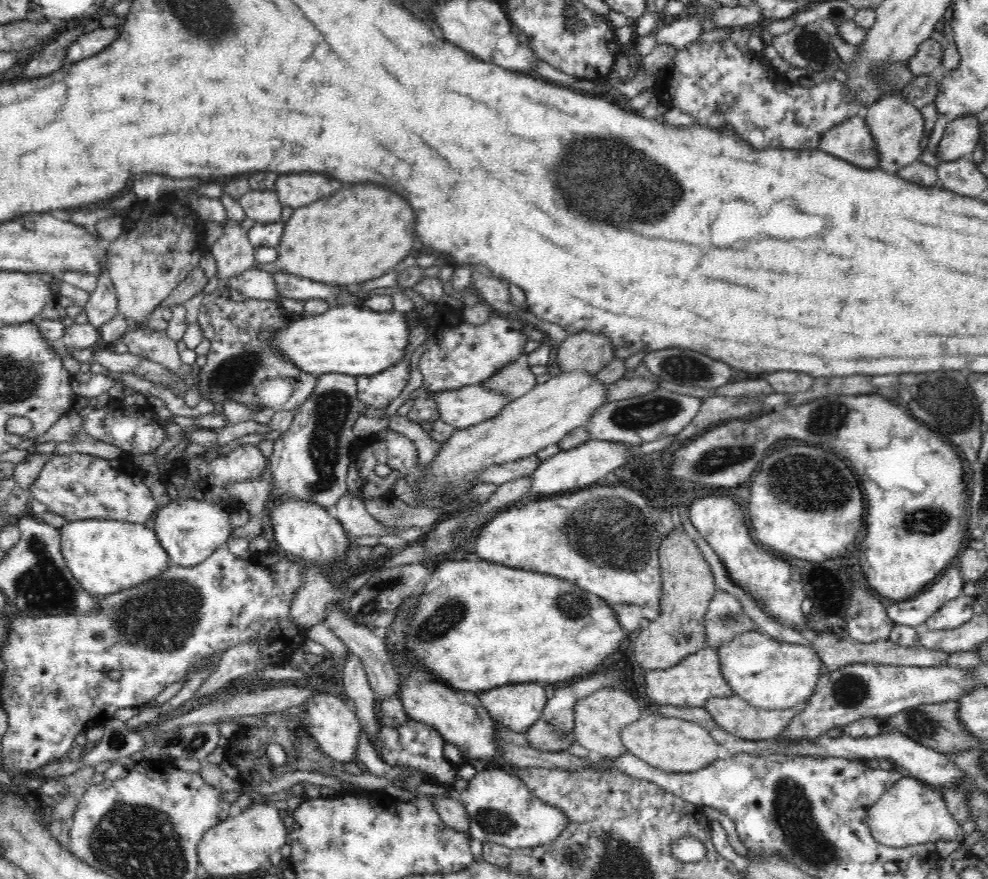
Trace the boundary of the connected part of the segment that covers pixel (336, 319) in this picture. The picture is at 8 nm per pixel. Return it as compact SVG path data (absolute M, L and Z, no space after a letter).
M366 305L330 307L325 313L301 315L276 331L271 348L294 363L296 368L320 377L328 373L370 376L384 372L403 360L410 338L404 313L376 312Z

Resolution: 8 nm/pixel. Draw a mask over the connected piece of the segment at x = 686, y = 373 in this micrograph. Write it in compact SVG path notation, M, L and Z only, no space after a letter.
M670 348L648 351L641 361L659 380L717 389L728 384L732 367L701 352Z

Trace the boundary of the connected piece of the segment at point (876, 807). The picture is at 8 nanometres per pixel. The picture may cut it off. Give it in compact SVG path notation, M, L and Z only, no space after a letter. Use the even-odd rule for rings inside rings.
M905 773L868 809L867 823L876 841L894 848L936 843L938 840L964 840L962 824L950 814L940 790Z

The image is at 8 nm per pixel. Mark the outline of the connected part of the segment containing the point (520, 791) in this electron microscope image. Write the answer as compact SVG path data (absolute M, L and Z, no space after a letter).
M509 769L478 771L470 778L466 789L454 795L467 810L471 838L483 843L496 843L511 849L534 848L552 844L568 828L568 815L536 797Z

